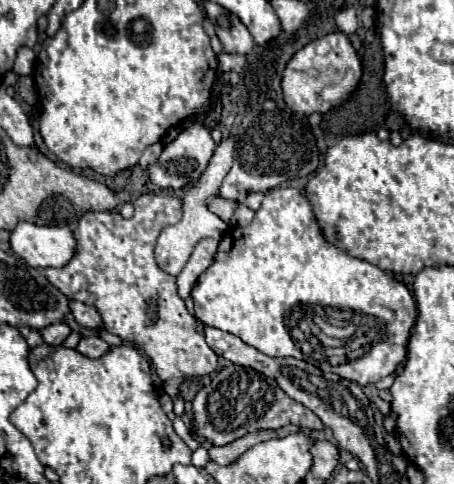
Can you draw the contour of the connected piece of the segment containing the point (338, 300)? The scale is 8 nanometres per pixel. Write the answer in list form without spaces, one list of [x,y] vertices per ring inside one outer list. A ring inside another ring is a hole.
[[[274,188],[264,196],[260,210],[248,228],[232,228],[220,240],[216,262],[200,274],[192,288],[194,314],[206,324],[242,338],[256,350],[278,358],[300,358],[318,366],[322,372],[334,372],[360,386],[376,384],[406,358],[406,342],[418,316],[412,292],[384,270],[366,260],[352,258],[322,236],[308,198],[296,188]],[[314,306],[330,306],[334,310],[352,310],[366,320],[364,334],[348,340],[310,340],[310,318]]]

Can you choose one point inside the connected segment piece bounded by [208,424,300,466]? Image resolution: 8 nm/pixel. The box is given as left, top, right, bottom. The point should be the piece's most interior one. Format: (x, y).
(226, 454)

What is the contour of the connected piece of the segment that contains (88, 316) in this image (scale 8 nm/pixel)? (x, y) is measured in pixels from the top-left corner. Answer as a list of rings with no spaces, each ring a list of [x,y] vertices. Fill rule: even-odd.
[[[70,302],[70,310],[72,310],[74,320],[80,326],[86,326],[86,328],[100,328],[102,326],[102,320],[100,320],[100,314],[96,312],[96,308],[86,306],[82,302]]]

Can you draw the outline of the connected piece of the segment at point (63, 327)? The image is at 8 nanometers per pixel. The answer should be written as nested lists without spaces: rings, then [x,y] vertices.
[[[56,322],[56,324],[50,324],[50,326],[42,328],[40,332],[42,332],[42,338],[44,338],[46,344],[50,344],[50,346],[60,346],[60,344],[64,344],[64,340],[68,338],[70,326],[68,326],[66,322]]]

